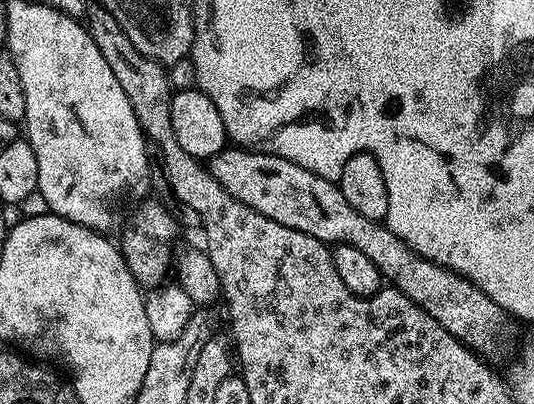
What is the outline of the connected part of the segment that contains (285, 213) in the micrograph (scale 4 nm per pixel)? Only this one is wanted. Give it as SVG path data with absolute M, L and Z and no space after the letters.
M257 148L220 150L214 158L208 159L207 165L211 176L223 184L228 194L247 204L247 208L267 216L267 220L275 220L275 224L283 224L283 228L295 228L295 232L307 232L307 236L315 236L326 244L346 242L359 248L359 252L364 252L366 256L371 256L388 285L402 290L420 310L439 320L439 324L443 324L451 336L468 346L474 354L486 360L501 358L512 348L513 341L514 346L518 341L510 315L499 308L491 296L483 293L463 274L416 254L384 222L359 216L359 212L347 204L337 182L315 172L307 172L307 168L299 168L299 164L291 160L277 154L266 154Z

